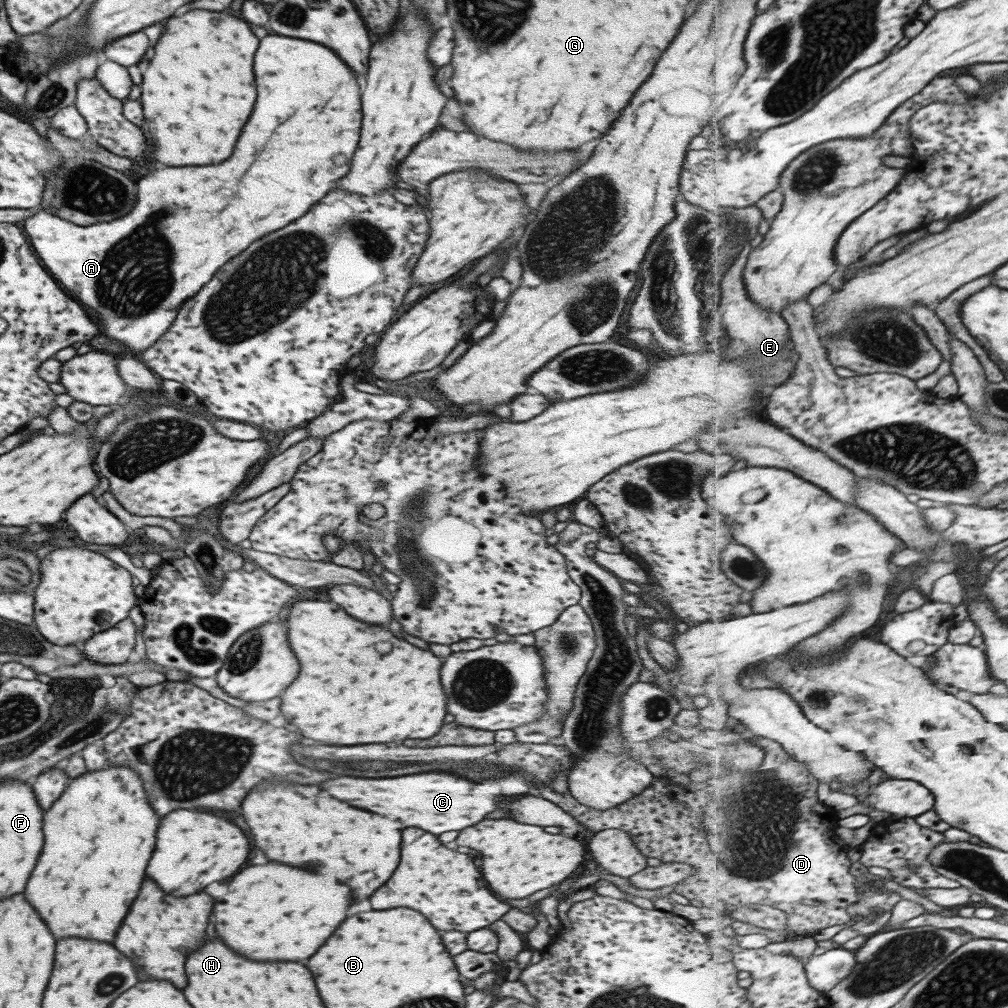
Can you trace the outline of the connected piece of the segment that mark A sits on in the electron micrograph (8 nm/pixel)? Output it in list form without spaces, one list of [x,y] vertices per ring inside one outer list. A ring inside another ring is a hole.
[[[268,32],[263,38],[259,39],[259,46],[253,58],[253,74],[255,74],[255,86],[257,86],[257,100],[253,106],[253,112],[249,116],[249,122],[243,126],[239,140],[235,144],[233,154],[223,160],[221,164],[209,164],[203,168],[161,168],[153,170],[147,176],[137,176],[137,202],[131,208],[127,216],[116,218],[111,222],[95,222],[89,226],[77,226],[68,220],[63,220],[57,215],[51,215],[45,212],[36,212],[31,218],[23,219],[23,232],[26,232],[27,238],[34,254],[41,261],[49,275],[52,276],[59,287],[65,293],[79,302],[81,306],[93,310],[89,312],[95,324],[99,324],[100,334],[107,336],[110,340],[117,340],[123,344],[122,354],[130,355],[137,352],[143,352],[149,348],[165,331],[170,327],[171,321],[175,318],[179,307],[188,298],[191,298],[195,292],[213,276],[213,272],[223,266],[229,258],[239,254],[247,244],[265,236],[267,232],[273,232],[277,228],[283,228],[286,224],[297,220],[307,211],[311,210],[315,203],[327,194],[327,192],[336,189],[337,182],[349,172],[350,160],[357,138],[359,138],[360,122],[362,117],[360,105],[360,91],[362,83],[356,79],[356,74],[339,58],[335,52],[329,48],[321,46],[315,41],[303,40],[298,38],[286,37],[283,35]]]

